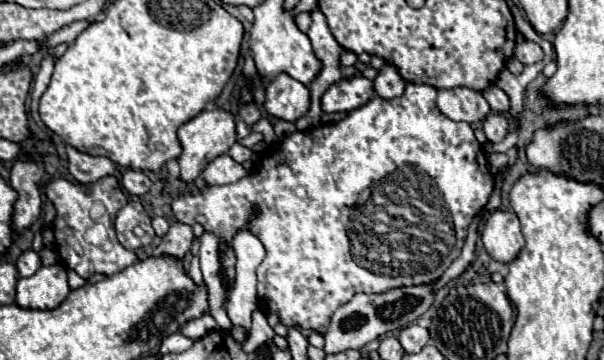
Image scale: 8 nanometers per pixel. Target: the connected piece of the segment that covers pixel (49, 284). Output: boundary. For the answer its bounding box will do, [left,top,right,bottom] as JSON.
[16,265,68,311]

